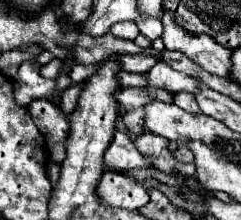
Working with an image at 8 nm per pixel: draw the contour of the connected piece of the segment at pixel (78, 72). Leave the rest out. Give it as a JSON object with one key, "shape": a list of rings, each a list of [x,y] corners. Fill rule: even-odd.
{"shape":[[[74,63],[70,67],[70,81],[82,83],[84,79],[88,79],[90,73],[96,73],[96,69],[98,69],[98,65],[78,65],[78,63]]]}

